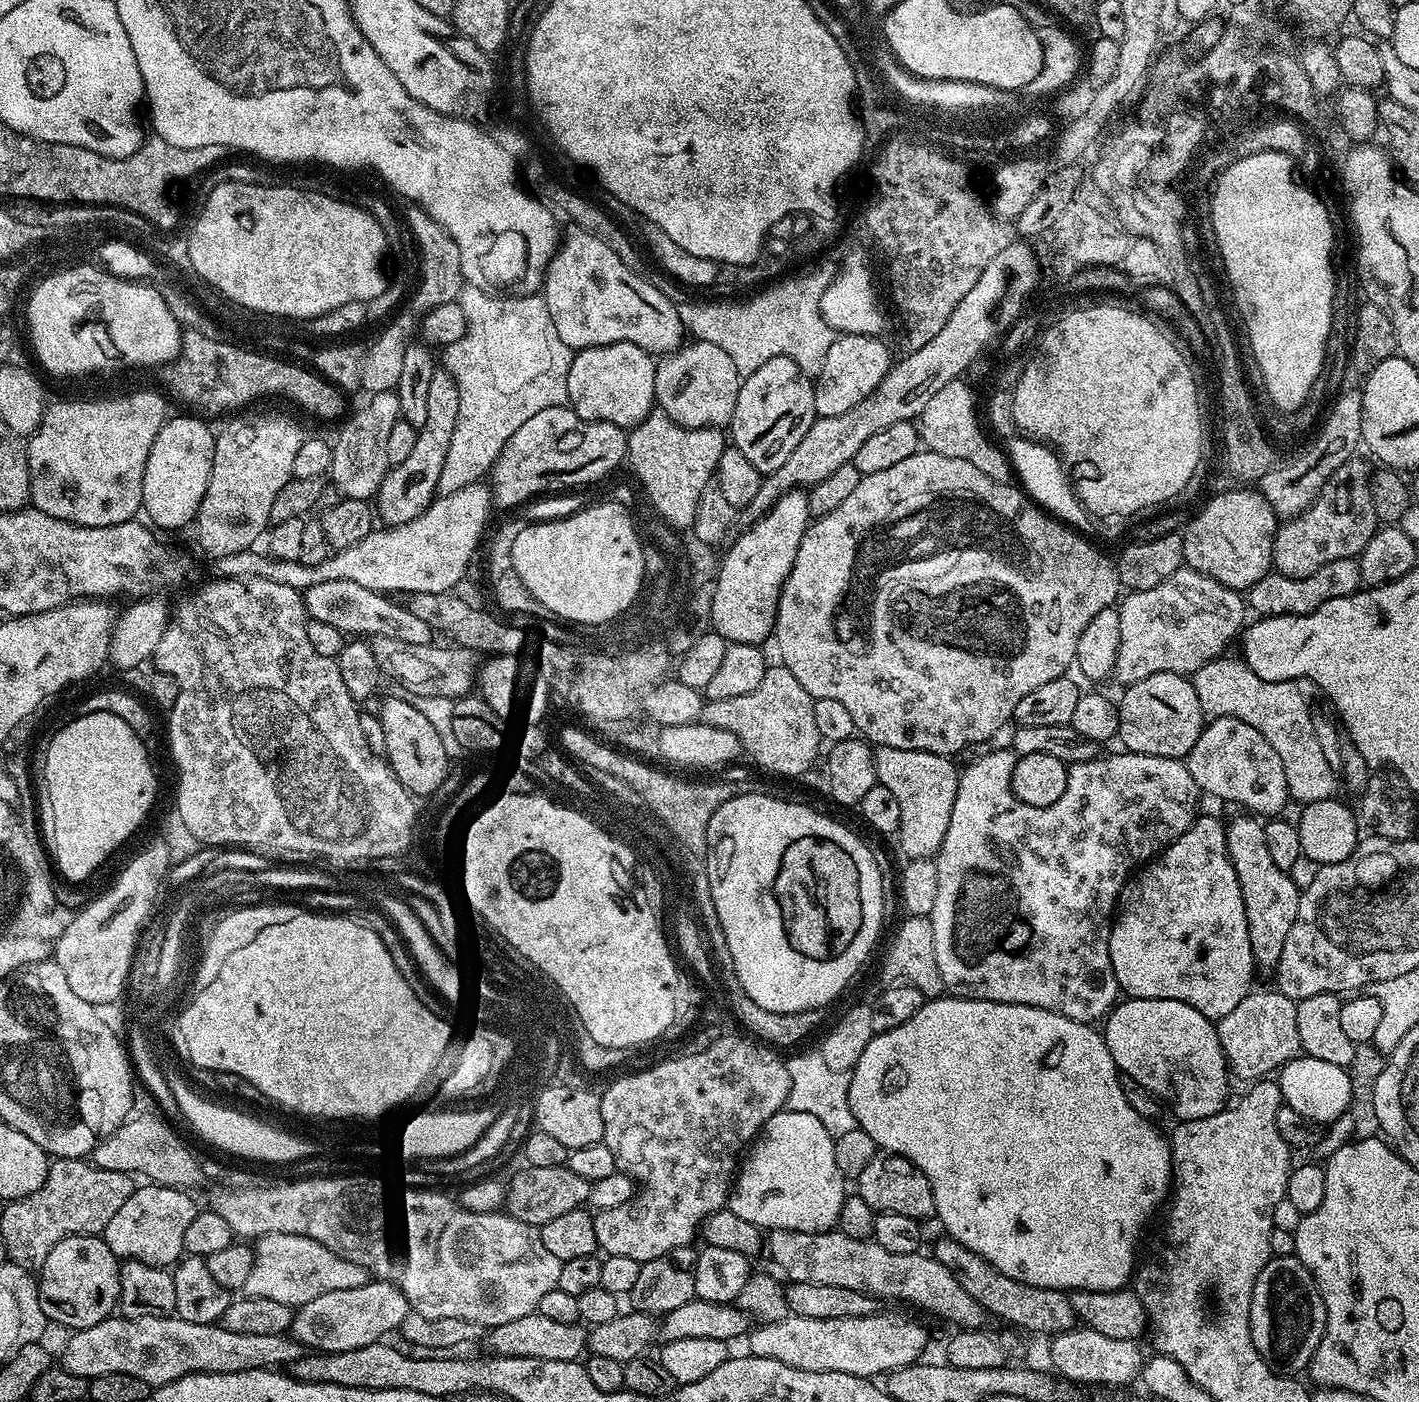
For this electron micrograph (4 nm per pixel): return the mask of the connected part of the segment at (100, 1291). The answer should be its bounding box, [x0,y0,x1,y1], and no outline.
[38,1236,121,1330]

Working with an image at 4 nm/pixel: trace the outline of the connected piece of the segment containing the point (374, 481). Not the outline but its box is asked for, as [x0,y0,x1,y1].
[331,392,400,501]

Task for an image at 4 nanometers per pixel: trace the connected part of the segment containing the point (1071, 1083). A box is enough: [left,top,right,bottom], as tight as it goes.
[847,994,1172,1294]

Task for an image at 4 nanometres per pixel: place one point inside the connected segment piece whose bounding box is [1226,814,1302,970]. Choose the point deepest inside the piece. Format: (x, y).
(1271, 899)

